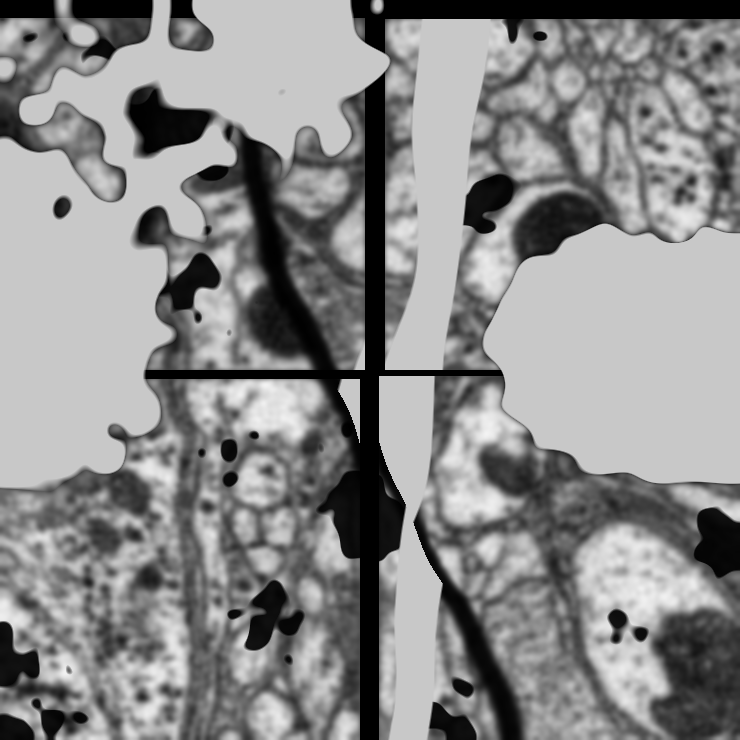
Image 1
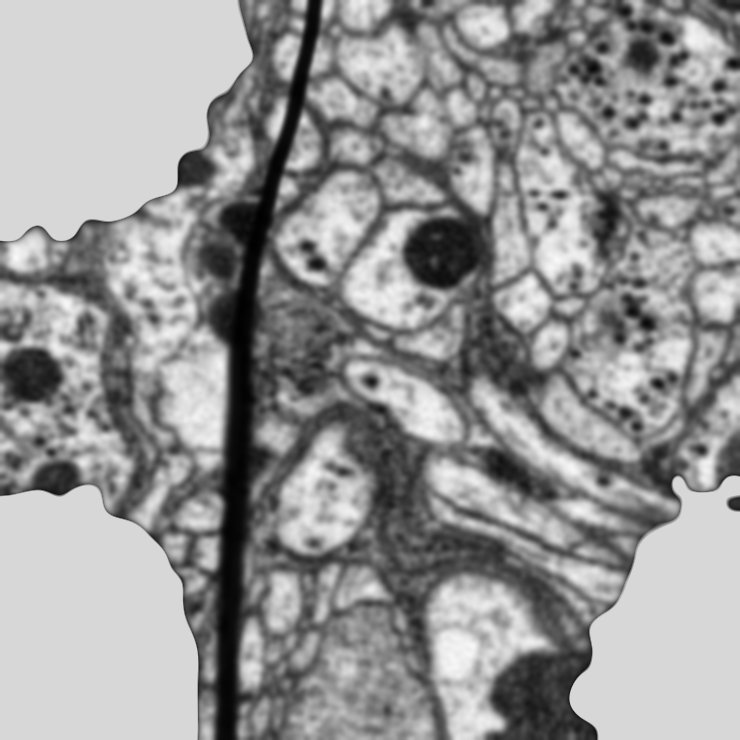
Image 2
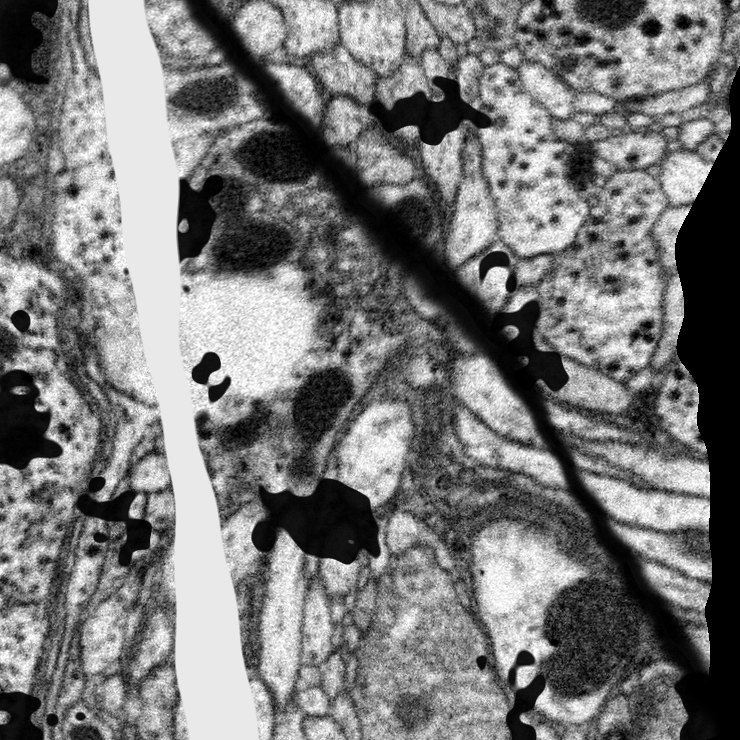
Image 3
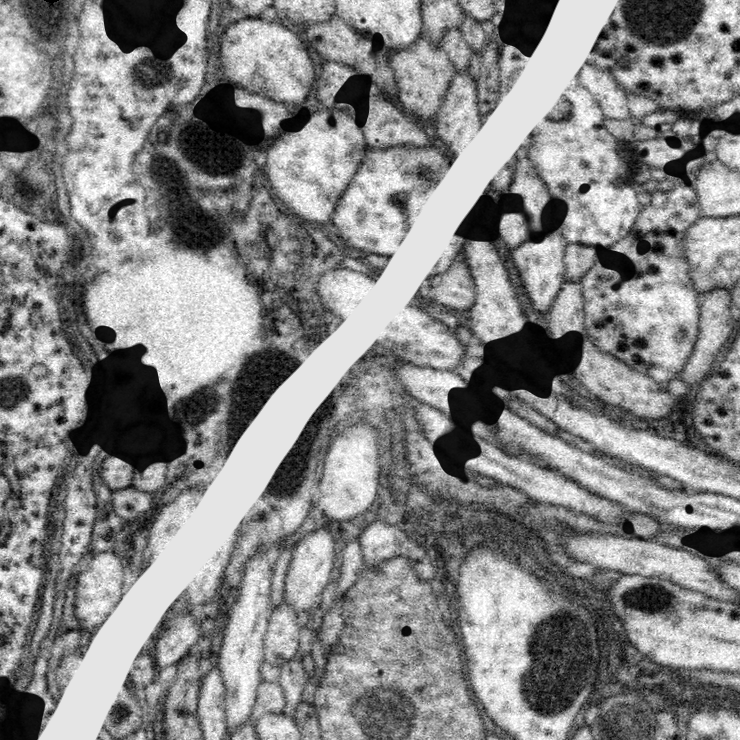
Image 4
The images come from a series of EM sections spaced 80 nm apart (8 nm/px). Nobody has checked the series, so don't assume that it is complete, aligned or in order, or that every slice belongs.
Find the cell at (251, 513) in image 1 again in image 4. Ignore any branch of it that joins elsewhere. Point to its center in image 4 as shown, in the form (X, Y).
(117, 470)

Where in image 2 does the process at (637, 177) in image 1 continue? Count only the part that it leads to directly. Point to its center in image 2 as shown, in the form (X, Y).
(512, 257)

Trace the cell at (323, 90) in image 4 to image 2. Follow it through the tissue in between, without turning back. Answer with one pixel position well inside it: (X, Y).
(346, 145)

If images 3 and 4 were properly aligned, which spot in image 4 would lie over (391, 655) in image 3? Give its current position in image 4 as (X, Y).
(361, 658)

